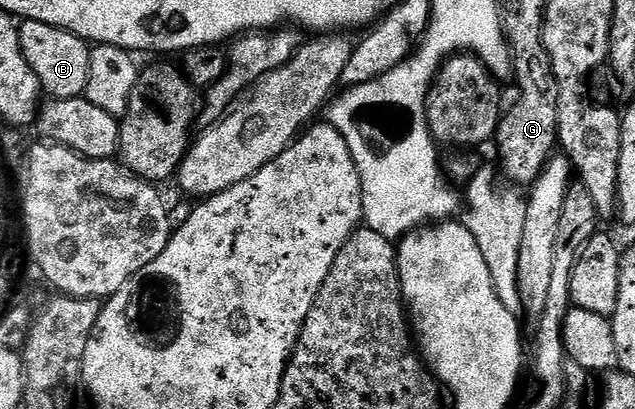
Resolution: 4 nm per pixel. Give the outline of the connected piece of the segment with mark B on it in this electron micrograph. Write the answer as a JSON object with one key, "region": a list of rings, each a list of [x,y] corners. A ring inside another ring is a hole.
{"region":[[[25,20],[18,28],[20,49],[39,79],[41,90],[52,99],[76,99],[85,96],[90,72],[91,44],[79,35],[73,35],[44,21]]]}

